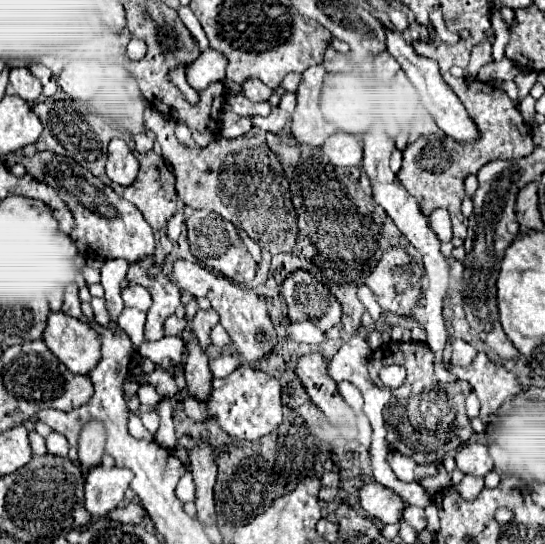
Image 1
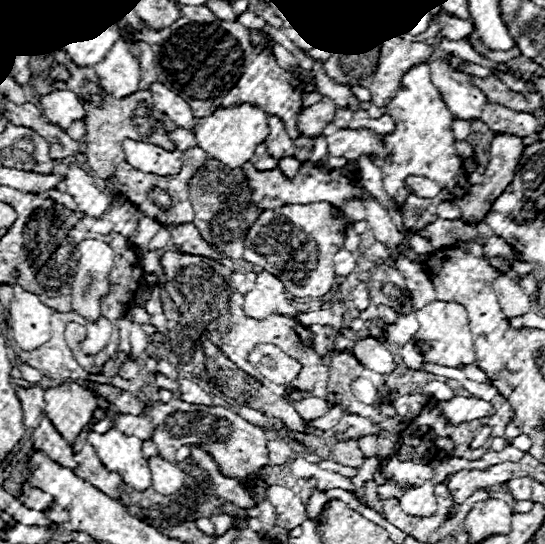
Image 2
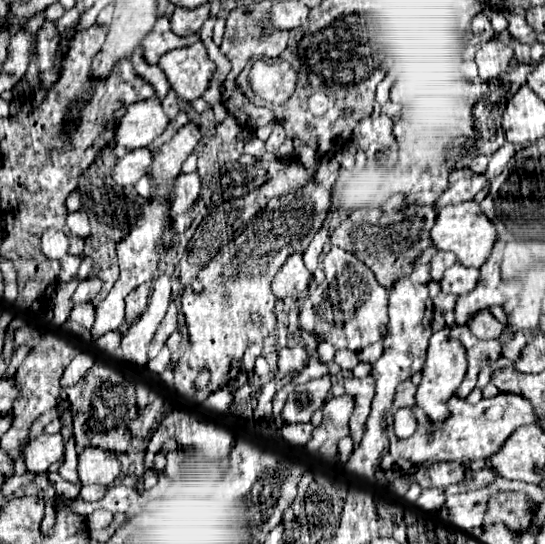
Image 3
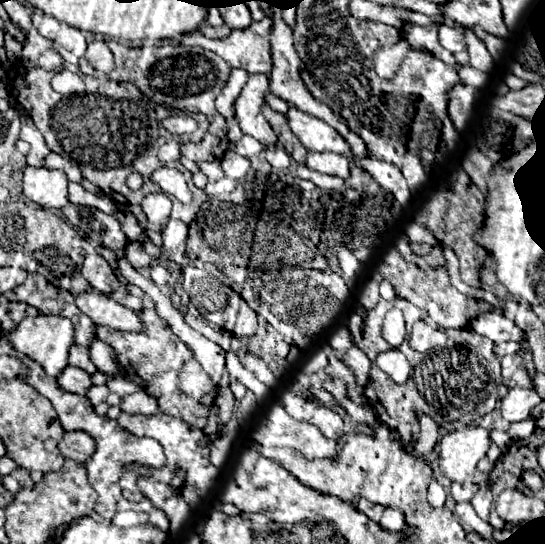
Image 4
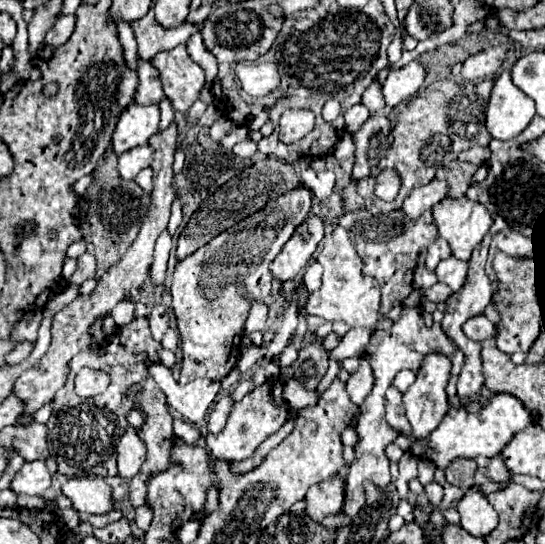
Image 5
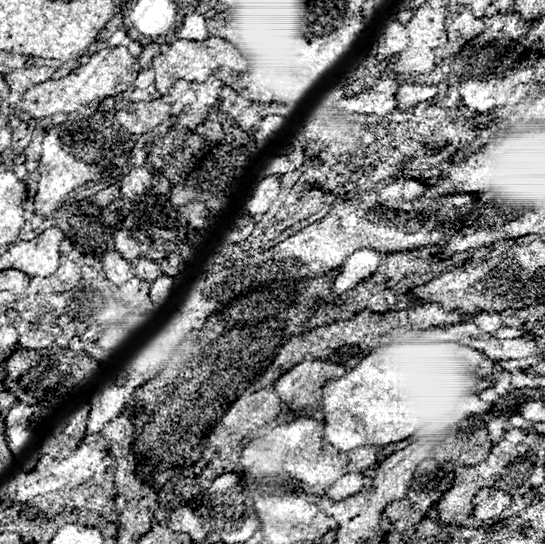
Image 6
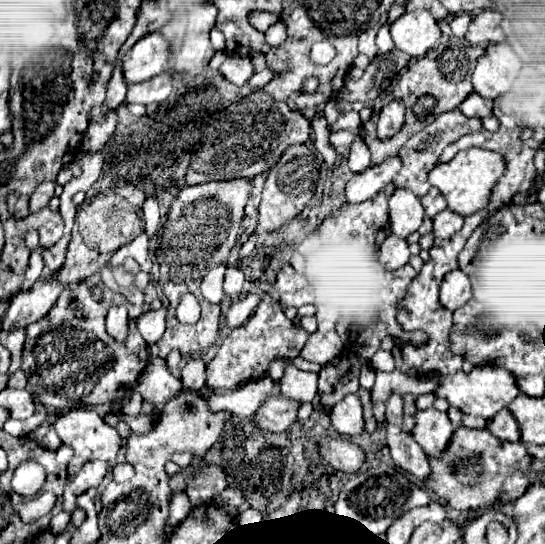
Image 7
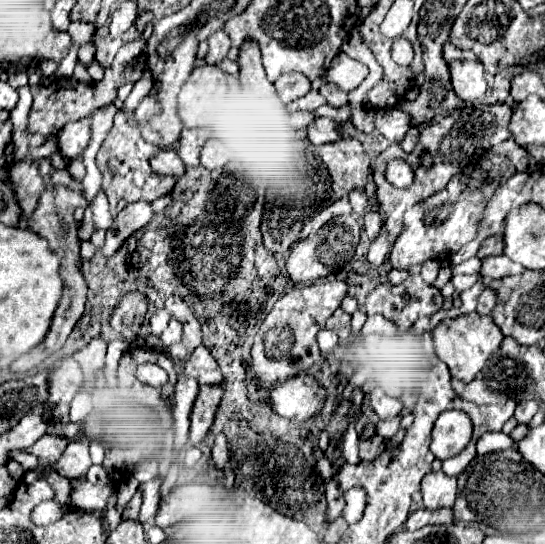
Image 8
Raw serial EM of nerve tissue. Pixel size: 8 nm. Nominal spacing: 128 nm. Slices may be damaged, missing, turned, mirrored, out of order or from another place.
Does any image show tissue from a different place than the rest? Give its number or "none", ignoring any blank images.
6

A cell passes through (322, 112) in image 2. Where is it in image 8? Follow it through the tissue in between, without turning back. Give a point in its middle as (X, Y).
(464, 344)

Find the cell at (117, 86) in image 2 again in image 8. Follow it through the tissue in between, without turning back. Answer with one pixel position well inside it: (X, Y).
(534, 122)

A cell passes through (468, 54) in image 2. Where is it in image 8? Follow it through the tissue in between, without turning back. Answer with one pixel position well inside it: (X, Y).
(452, 432)

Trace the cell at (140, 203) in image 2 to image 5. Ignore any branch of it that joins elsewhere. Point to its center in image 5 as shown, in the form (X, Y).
(449, 117)

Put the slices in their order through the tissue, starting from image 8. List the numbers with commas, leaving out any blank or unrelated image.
8, 1, 7, 4, 5, 3, 2

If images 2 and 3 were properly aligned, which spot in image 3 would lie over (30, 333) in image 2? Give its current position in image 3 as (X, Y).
(261, 23)

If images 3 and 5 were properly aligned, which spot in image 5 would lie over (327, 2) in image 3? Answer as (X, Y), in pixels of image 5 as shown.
(306, 5)

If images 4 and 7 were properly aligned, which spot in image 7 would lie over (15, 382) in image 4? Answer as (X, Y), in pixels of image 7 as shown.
(496, 209)

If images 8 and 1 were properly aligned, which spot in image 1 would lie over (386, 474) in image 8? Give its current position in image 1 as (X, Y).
(158, 474)

